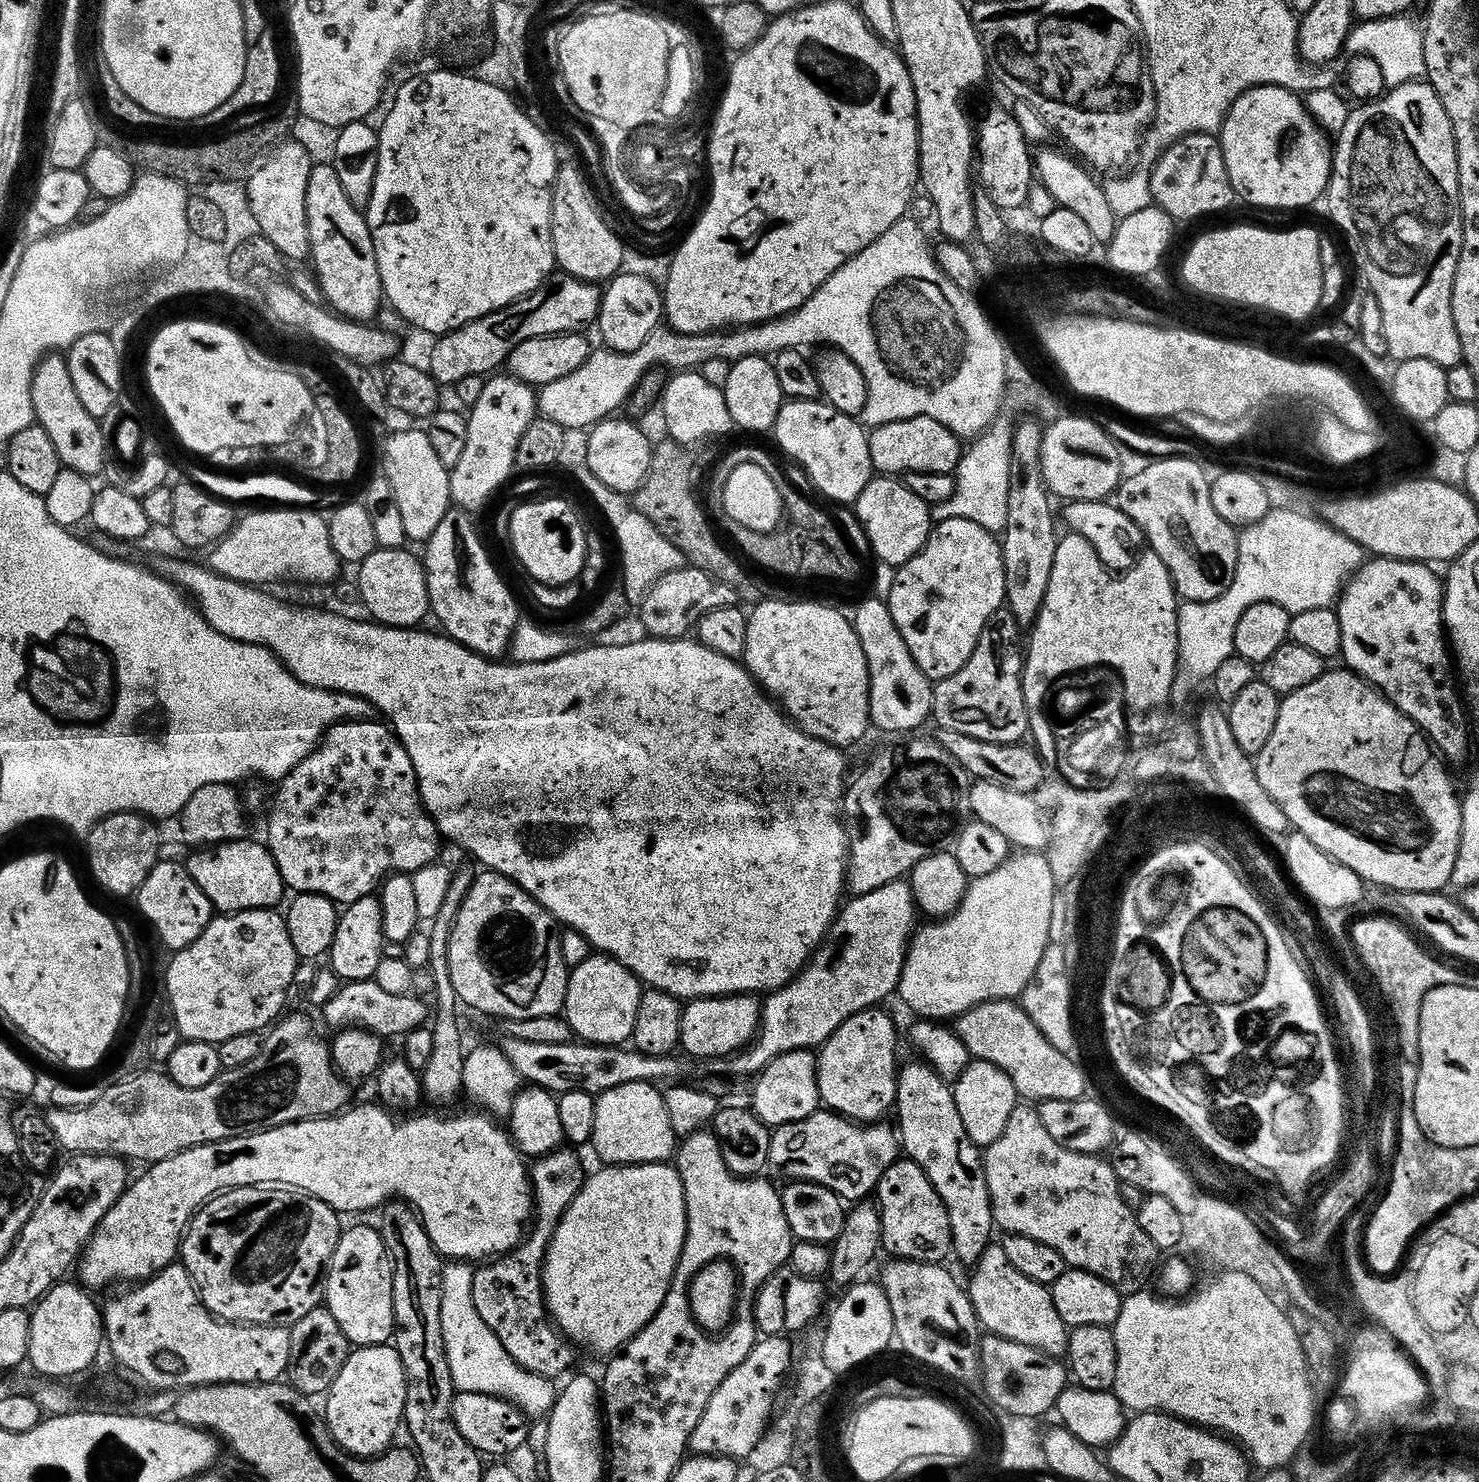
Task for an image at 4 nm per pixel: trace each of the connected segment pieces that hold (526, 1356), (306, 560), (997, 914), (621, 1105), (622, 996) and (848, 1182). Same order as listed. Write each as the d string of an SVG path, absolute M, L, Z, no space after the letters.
M561 1146L531 1161L534 1219L526 1235L511 1251L489 1259L474 1271L474 1307L478 1309L482 1322L486 1322L490 1330L494 1330L506 1354L510 1354L510 1358L514 1358L518 1366L549 1378L557 1378L556 1376L562 1375L571 1366L574 1348L546 1315L540 1267L544 1265L548 1243L562 1214L566 1214L570 1202L574 1202L586 1179L584 1164L576 1152L579 1151Z
M272 506L269 512L248 512L227 534L207 549L207 567L243 584L263 585L263 580L313 580L328 584L342 569L330 546L328 521L308 506Z
M1017 851L1002 866L969 881L963 900L947 917L920 927L909 941L908 955L899 976L897 997L923 1019L947 1020L985 1000L1015 999L1046 955L1052 916L1056 914L1058 885L1053 880L1047 855Z
M647 1080L642 1082L622 1082L622 1086L614 1086L596 1096L594 1134L590 1141L590 1148L593 1148L604 1159L601 1161L605 1165L668 1162L673 1159L677 1147L678 1138L670 1126L670 1117L666 1115L663 1091L655 1083Z
M593 954L578 968L571 969L562 1017L581 1041L620 1046L631 1041L641 991L640 981L626 966L611 956Z
M818 1110L798 1122L777 1124L771 1129L767 1171L773 1172L773 1177L781 1176L781 1181L784 1182L808 1180L812 1184L826 1186L844 1202L863 1201L875 1189L882 1174L886 1174L886 1170L897 1160L901 1151L897 1129L891 1123L884 1123L857 1122L831 1110Z

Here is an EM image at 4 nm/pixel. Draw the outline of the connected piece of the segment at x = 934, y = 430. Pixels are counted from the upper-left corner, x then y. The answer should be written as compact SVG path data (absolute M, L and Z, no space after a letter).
M915 416L902 418L898 422L886 422L875 425L868 432L870 446L870 462L873 469L880 474L903 474L905 472L950 472L955 473L956 464L962 455L962 440L956 436L942 422L934 422L934 418Z

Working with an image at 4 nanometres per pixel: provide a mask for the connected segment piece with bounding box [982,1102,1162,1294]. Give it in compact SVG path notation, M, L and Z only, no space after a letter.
M1028 1102L1016 1103L1014 1110L1010 1110L1010 1118L1006 1118L1006 1126L1003 1128L1002 1134L998 1134L998 1138L994 1138L994 1142L986 1145L982 1155L984 1158L986 1186L988 1187L990 1206L992 1207L992 1222L999 1231L1001 1228L1001 1233L1026 1234L1026 1238L1038 1238L1038 1242L1046 1242L1046 1246L1051 1246L1054 1250L1058 1250L1058 1254L1062 1254L1062 1258L1068 1268L1081 1268L1090 1274L1098 1274L1098 1278L1110 1282L1110 1286L1114 1286L1121 1294L1139 1292L1147 1285L1144 1283L1151 1276L1153 1279L1154 1273L1158 1268L1158 1261L1162 1256L1161 1249L1156 1248L1154 1242L1150 1242L1149 1236L1142 1230L1142 1226L1138 1226L1134 1209L1126 1206L1126 1202L1122 1202L1121 1183L1116 1179L1111 1163L1103 1155L1078 1154L1074 1150L1066 1150L1066 1146L1058 1146L1058 1142L1054 1142L1054 1138L1050 1138L1046 1126L1042 1126L1042 1118L1038 1118L1035 1107Z

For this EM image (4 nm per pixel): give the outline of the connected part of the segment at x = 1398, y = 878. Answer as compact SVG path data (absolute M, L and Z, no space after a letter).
M1340 668L1334 669L1333 672L1332 669L1325 670L1321 676L1314 678L1314 682L1302 686L1302 690L1294 690L1281 699L1278 722L1274 722L1274 734L1266 738L1266 746L1262 746L1262 750L1254 756L1258 782L1265 788L1266 794L1285 812L1289 825L1295 831L1306 834L1306 838L1310 838L1310 842L1314 842L1318 850L1330 854L1330 858L1342 862L1342 866L1350 866L1350 870L1354 870L1354 874L1361 876L1369 885L1381 884L1384 888L1393 888L1396 894L1438 892L1447 889L1454 870L1454 858L1460 845L1462 814L1461 797L1458 795L1458 788L1452 785L1451 774L1444 769L1445 761L1437 755L1428 743L1427 736L1420 731L1415 722L1397 710L1380 689L1373 688L1355 672Z

